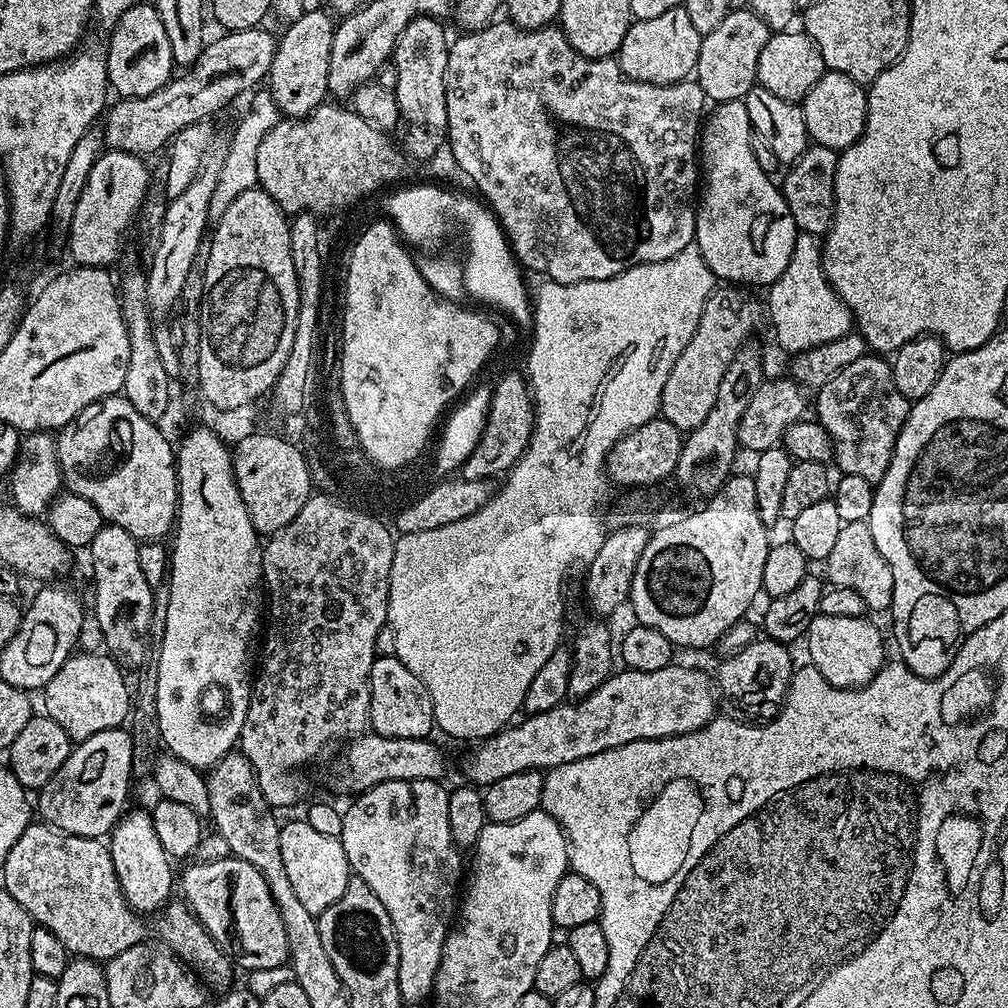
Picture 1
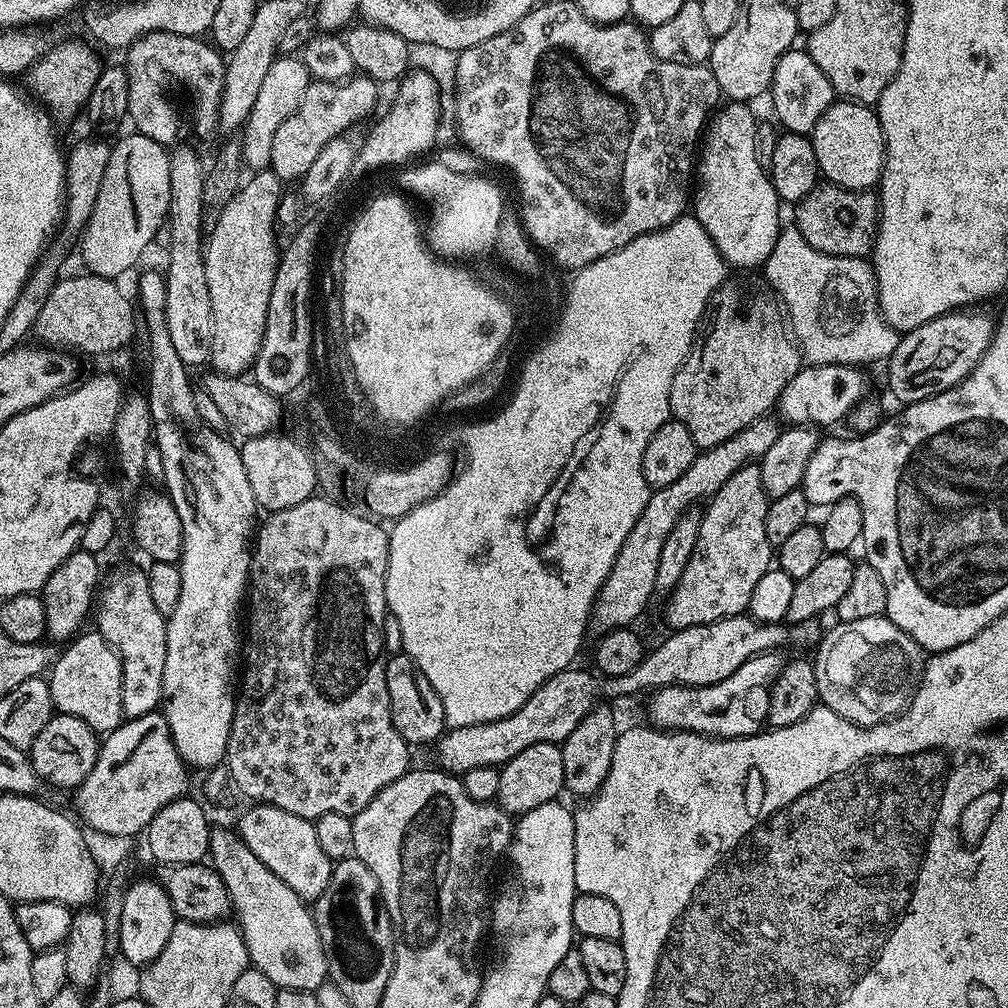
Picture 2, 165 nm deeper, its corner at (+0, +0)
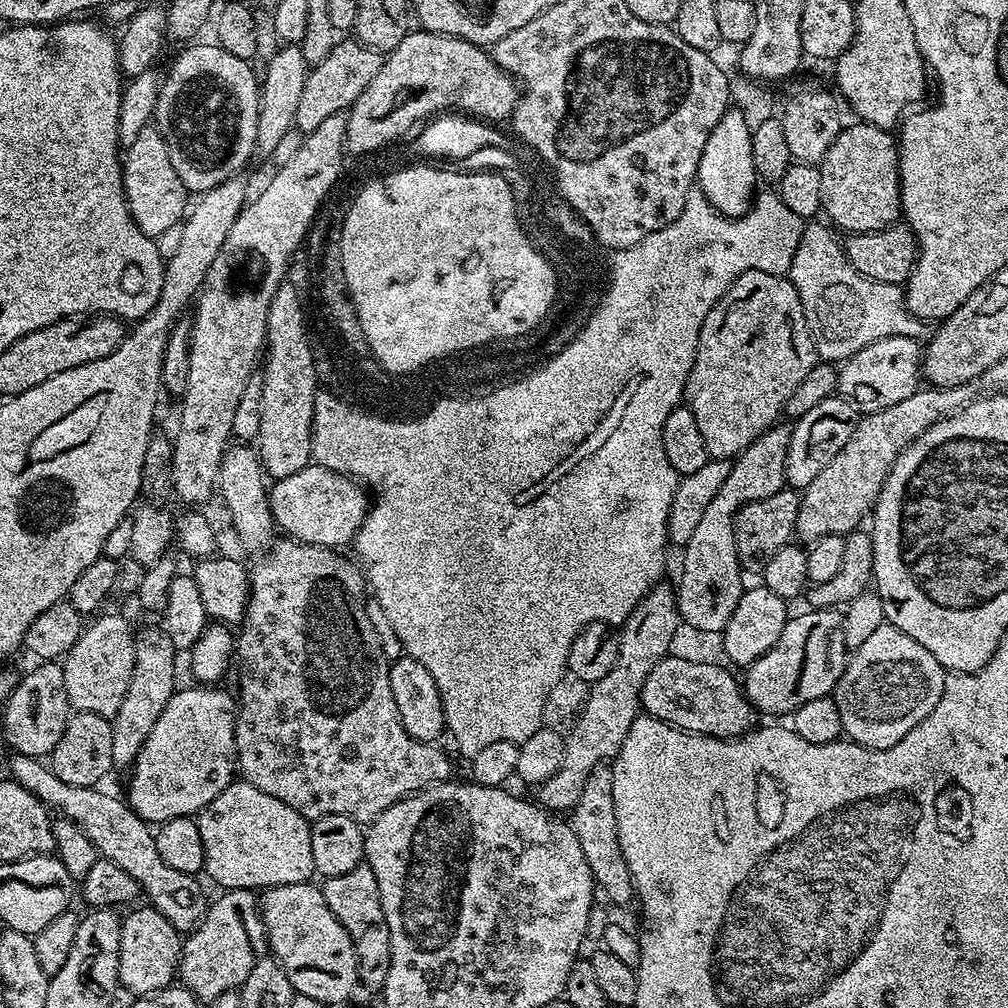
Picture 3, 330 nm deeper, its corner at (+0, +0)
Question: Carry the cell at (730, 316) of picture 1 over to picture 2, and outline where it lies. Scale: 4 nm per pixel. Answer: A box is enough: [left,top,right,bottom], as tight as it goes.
[671,279,802,449]

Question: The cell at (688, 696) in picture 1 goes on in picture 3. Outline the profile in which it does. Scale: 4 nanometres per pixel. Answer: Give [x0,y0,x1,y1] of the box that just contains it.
[743,608,850,717]

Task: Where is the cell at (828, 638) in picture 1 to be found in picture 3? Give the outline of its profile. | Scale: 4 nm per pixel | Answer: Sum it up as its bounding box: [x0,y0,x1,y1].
[834,622,946,748]

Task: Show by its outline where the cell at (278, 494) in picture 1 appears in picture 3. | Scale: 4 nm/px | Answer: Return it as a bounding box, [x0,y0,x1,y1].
[254,282,318,481]

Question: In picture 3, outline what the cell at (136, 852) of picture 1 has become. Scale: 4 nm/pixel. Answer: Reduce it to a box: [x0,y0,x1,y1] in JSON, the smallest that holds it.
[118,906,182,997]

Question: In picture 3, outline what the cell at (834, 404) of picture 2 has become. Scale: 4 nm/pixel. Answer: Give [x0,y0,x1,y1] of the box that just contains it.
[836,338,922,413]

